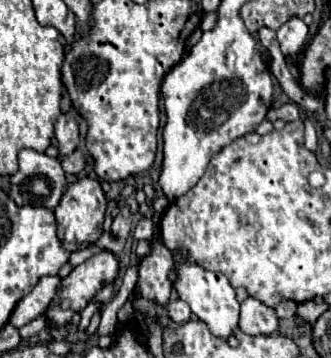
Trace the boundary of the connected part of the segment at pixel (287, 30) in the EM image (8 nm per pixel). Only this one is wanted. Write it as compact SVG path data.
M290 18L284 26L278 28L278 42L286 56L296 54L308 38L308 28L300 18Z

